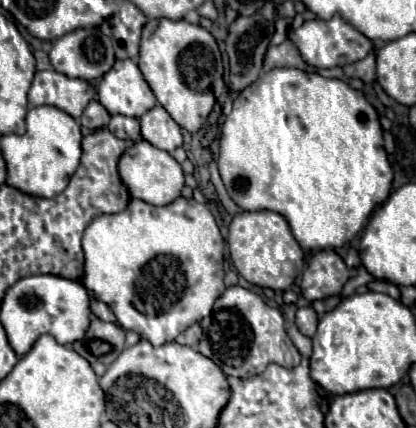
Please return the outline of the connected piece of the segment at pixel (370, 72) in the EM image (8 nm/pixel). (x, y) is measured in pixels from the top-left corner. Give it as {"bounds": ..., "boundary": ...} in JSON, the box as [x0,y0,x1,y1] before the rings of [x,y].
{"bounds":[344,54,376,82],"boundary":[[[374,54],[366,56],[364,60],[358,60],[354,64],[344,66],[344,76],[350,78],[360,78],[362,82],[374,82],[376,80],[376,64],[374,64]]]}

